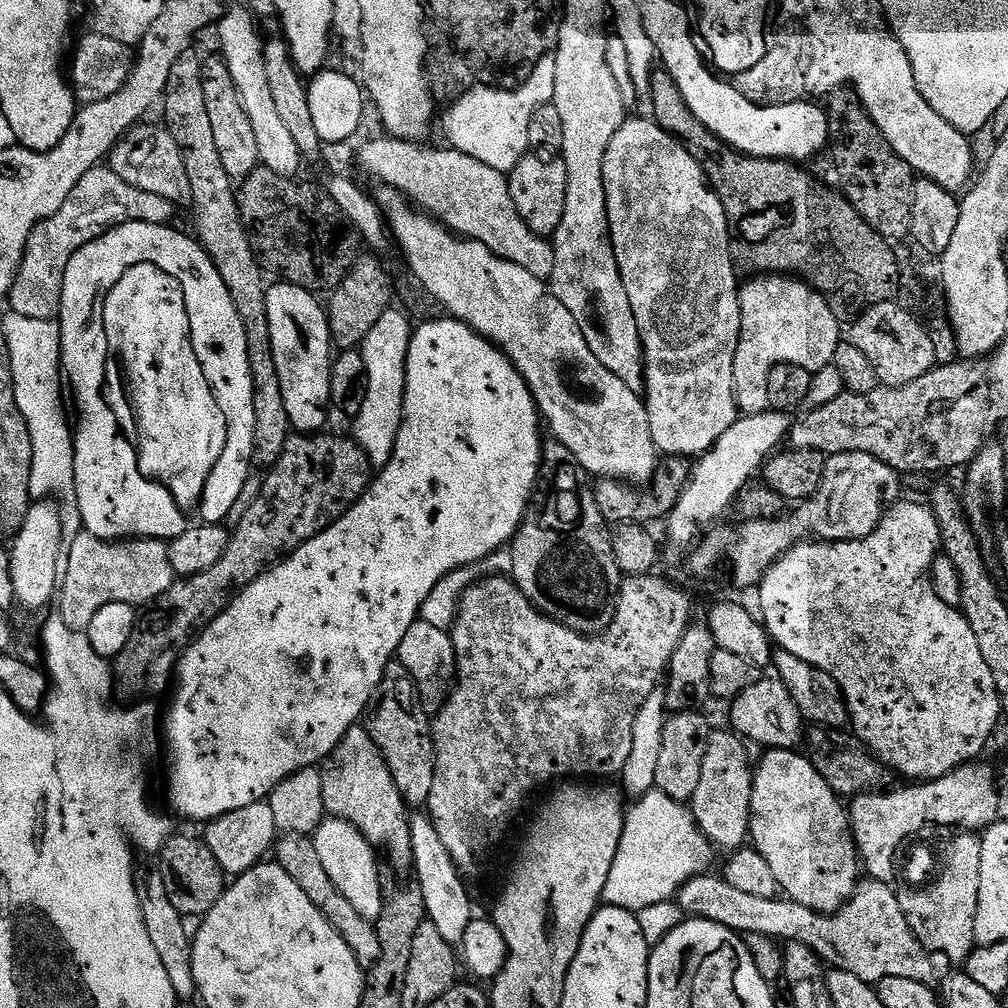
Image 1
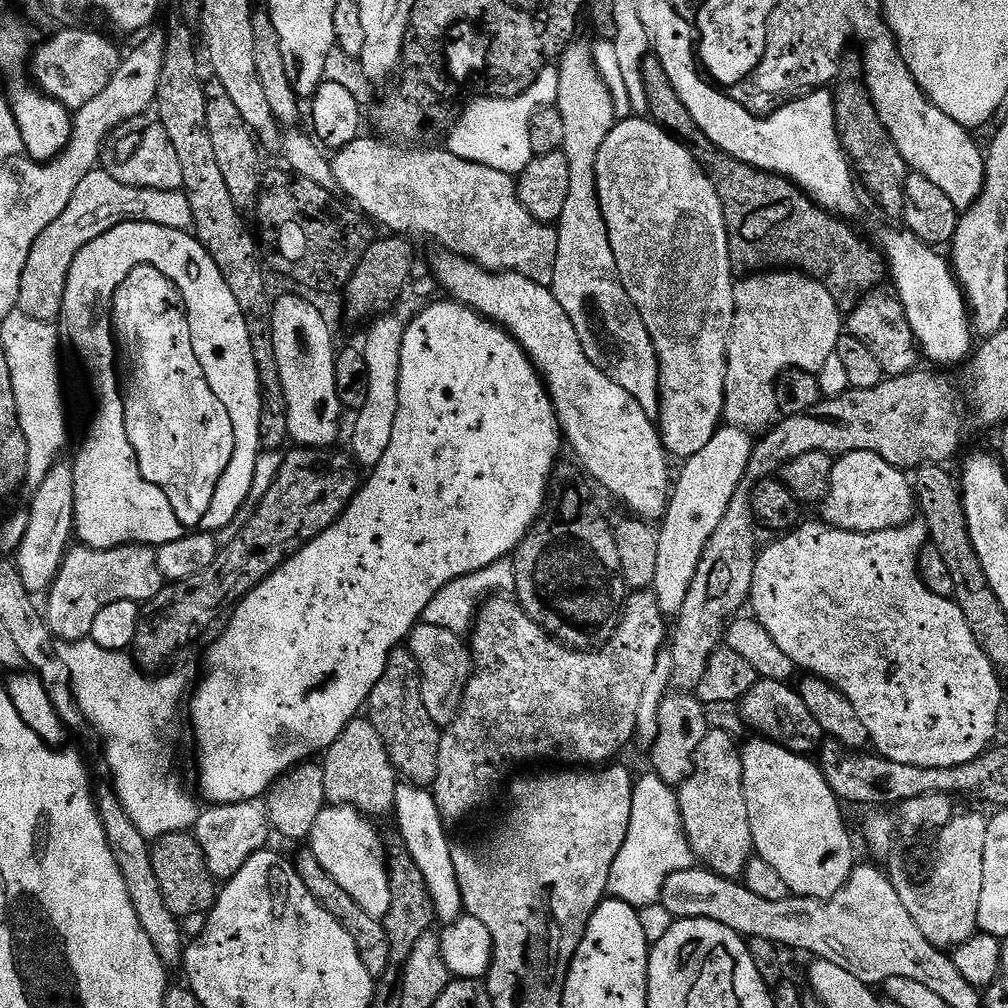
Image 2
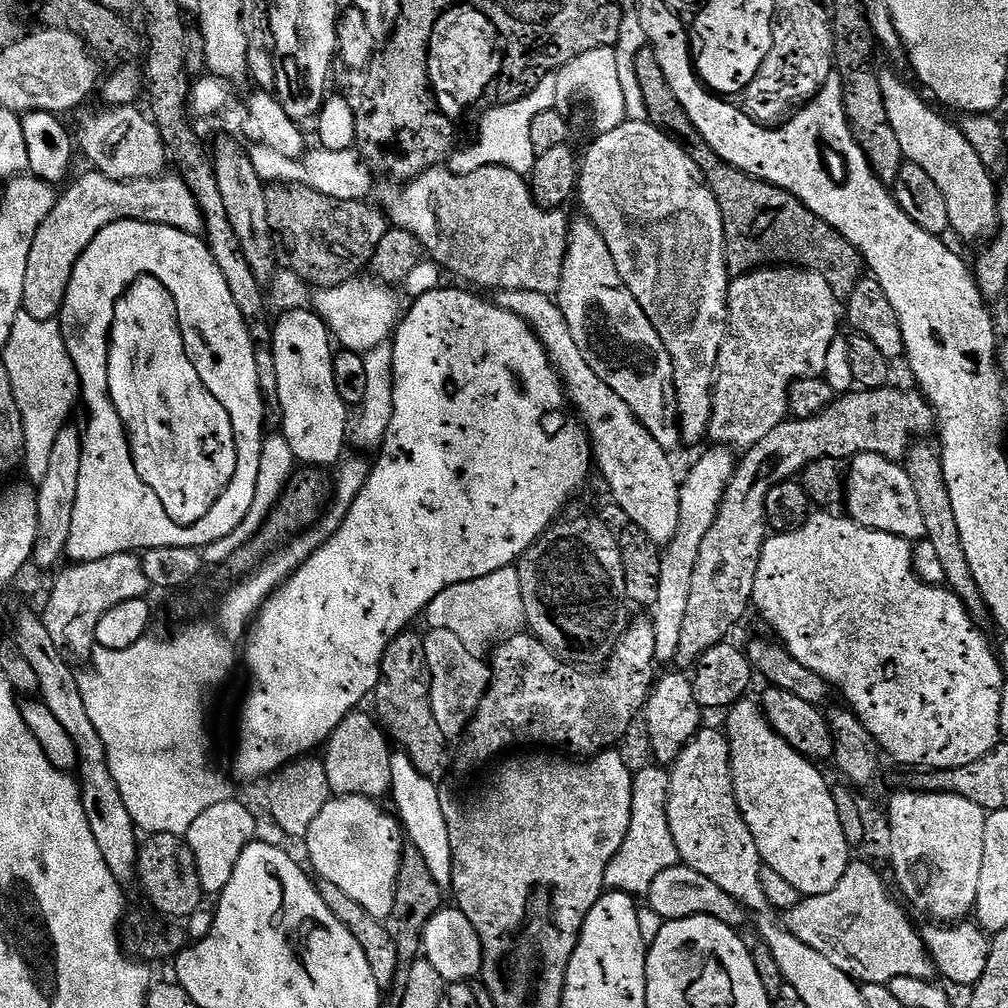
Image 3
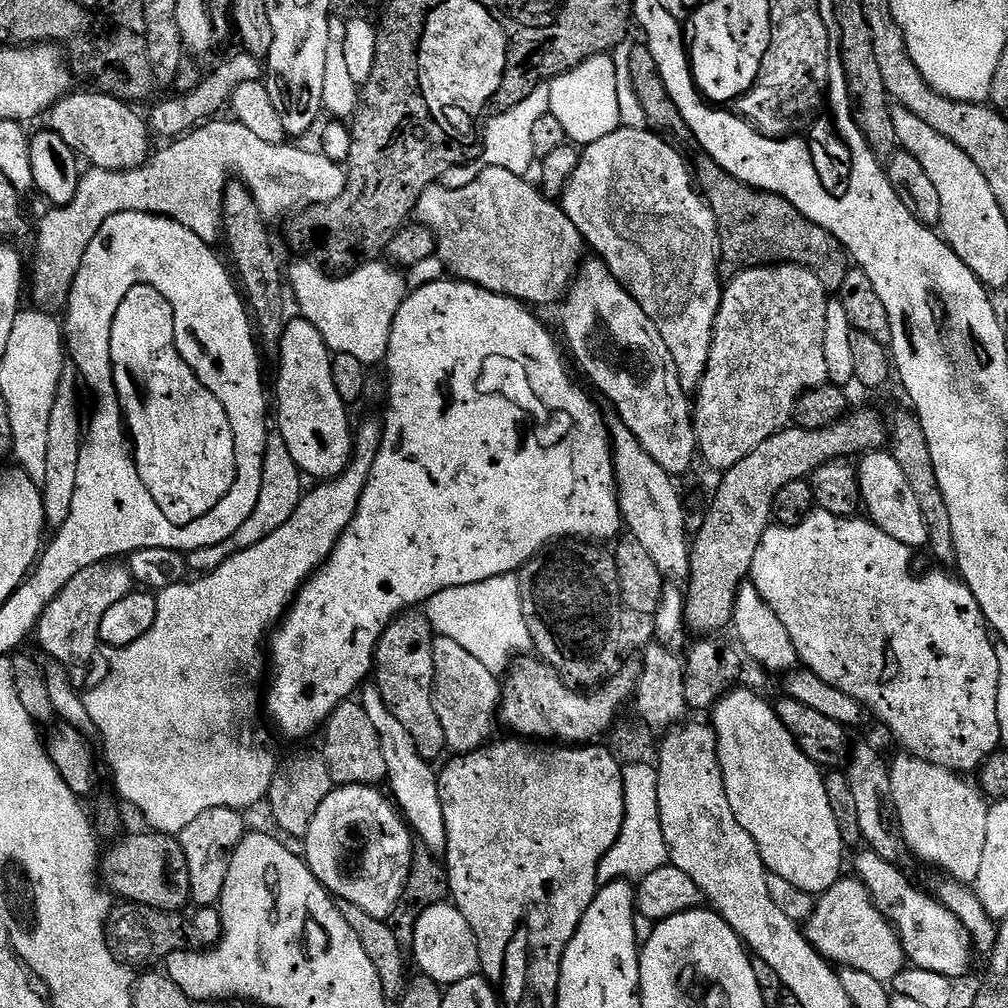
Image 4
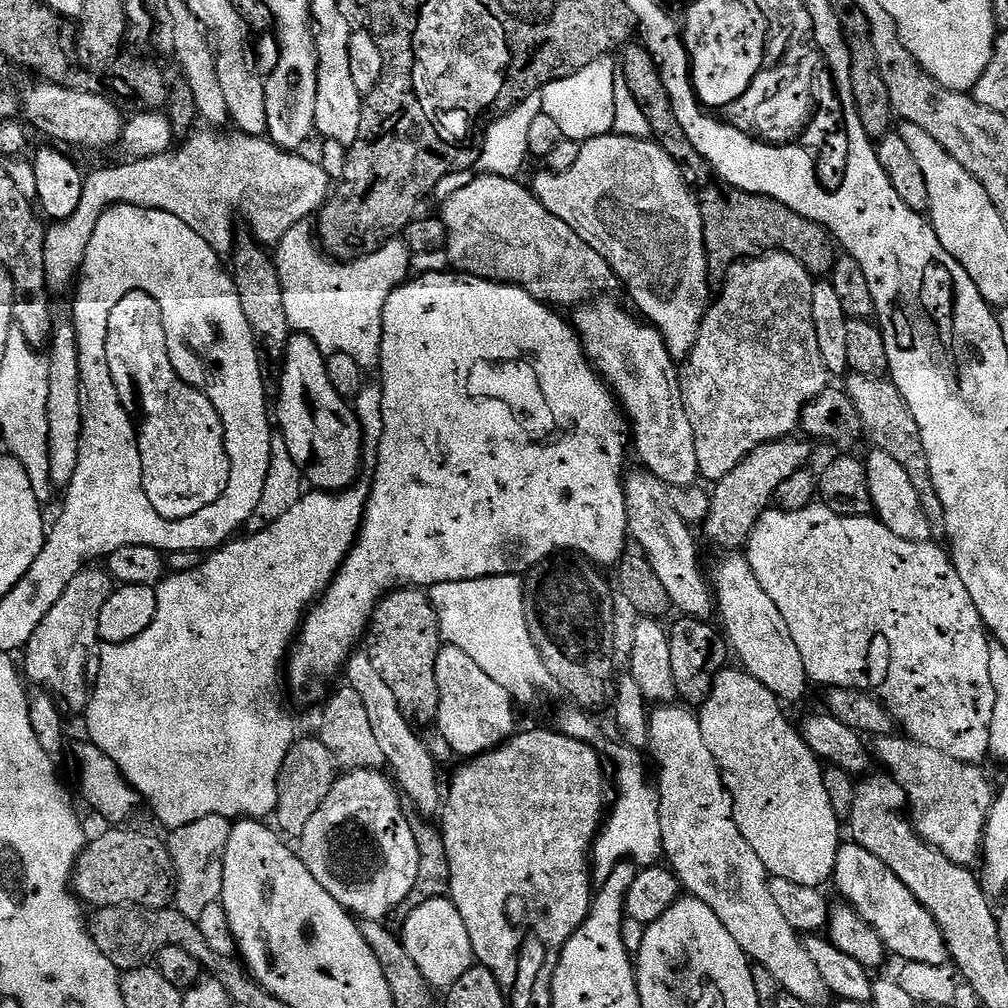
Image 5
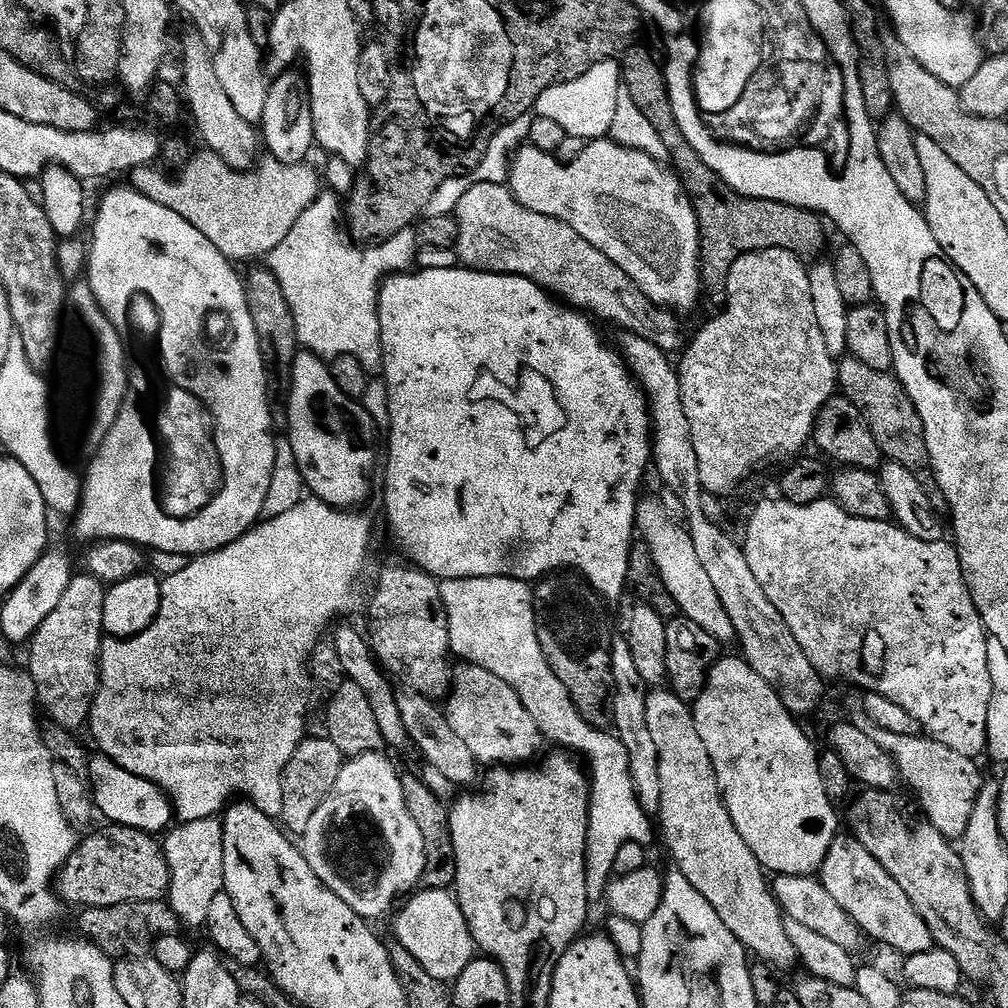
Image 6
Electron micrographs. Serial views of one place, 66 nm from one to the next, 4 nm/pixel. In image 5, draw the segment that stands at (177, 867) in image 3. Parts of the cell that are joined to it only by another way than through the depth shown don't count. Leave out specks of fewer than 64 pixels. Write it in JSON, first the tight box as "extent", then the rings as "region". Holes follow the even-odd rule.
{"extent":[74,826,176,910],"region":[[[112,826],[101,834],[97,840],[89,839],[74,873],[74,888],[79,899],[85,905],[93,904],[99,910],[110,906],[137,904],[147,908],[166,908],[176,899],[176,867],[167,843],[156,836],[147,836],[144,832],[127,832],[127,827]]]}

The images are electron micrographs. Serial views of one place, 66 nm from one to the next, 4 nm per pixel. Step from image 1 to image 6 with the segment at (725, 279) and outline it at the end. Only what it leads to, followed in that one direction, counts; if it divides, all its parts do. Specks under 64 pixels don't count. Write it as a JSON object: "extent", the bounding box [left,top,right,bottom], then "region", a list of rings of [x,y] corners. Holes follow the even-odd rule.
{"extent":[506,138,702,314],"region":[[[611,138],[594,139],[588,143],[586,150],[582,150],[582,154],[578,154],[578,158],[574,158],[574,162],[564,164],[551,152],[524,146],[511,157],[506,184],[522,206],[534,210],[534,214],[546,214],[550,218],[558,218],[558,222],[566,222],[578,230],[590,246],[602,250],[610,262],[626,270],[638,290],[646,294],[648,303],[685,314],[699,302],[700,296],[702,300],[700,223],[692,199],[675,171],[650,154],[622,146]]]}

